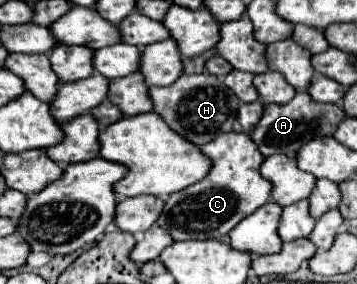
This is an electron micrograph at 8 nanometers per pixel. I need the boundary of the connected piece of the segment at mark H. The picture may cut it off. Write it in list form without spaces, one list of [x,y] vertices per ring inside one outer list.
[[[210,73],[180,75],[178,81],[168,87],[150,87],[148,97],[154,103],[154,113],[158,113],[172,131],[194,145],[204,145],[222,133],[230,133],[236,121],[236,109],[240,107],[238,97],[224,85],[222,77]]]

